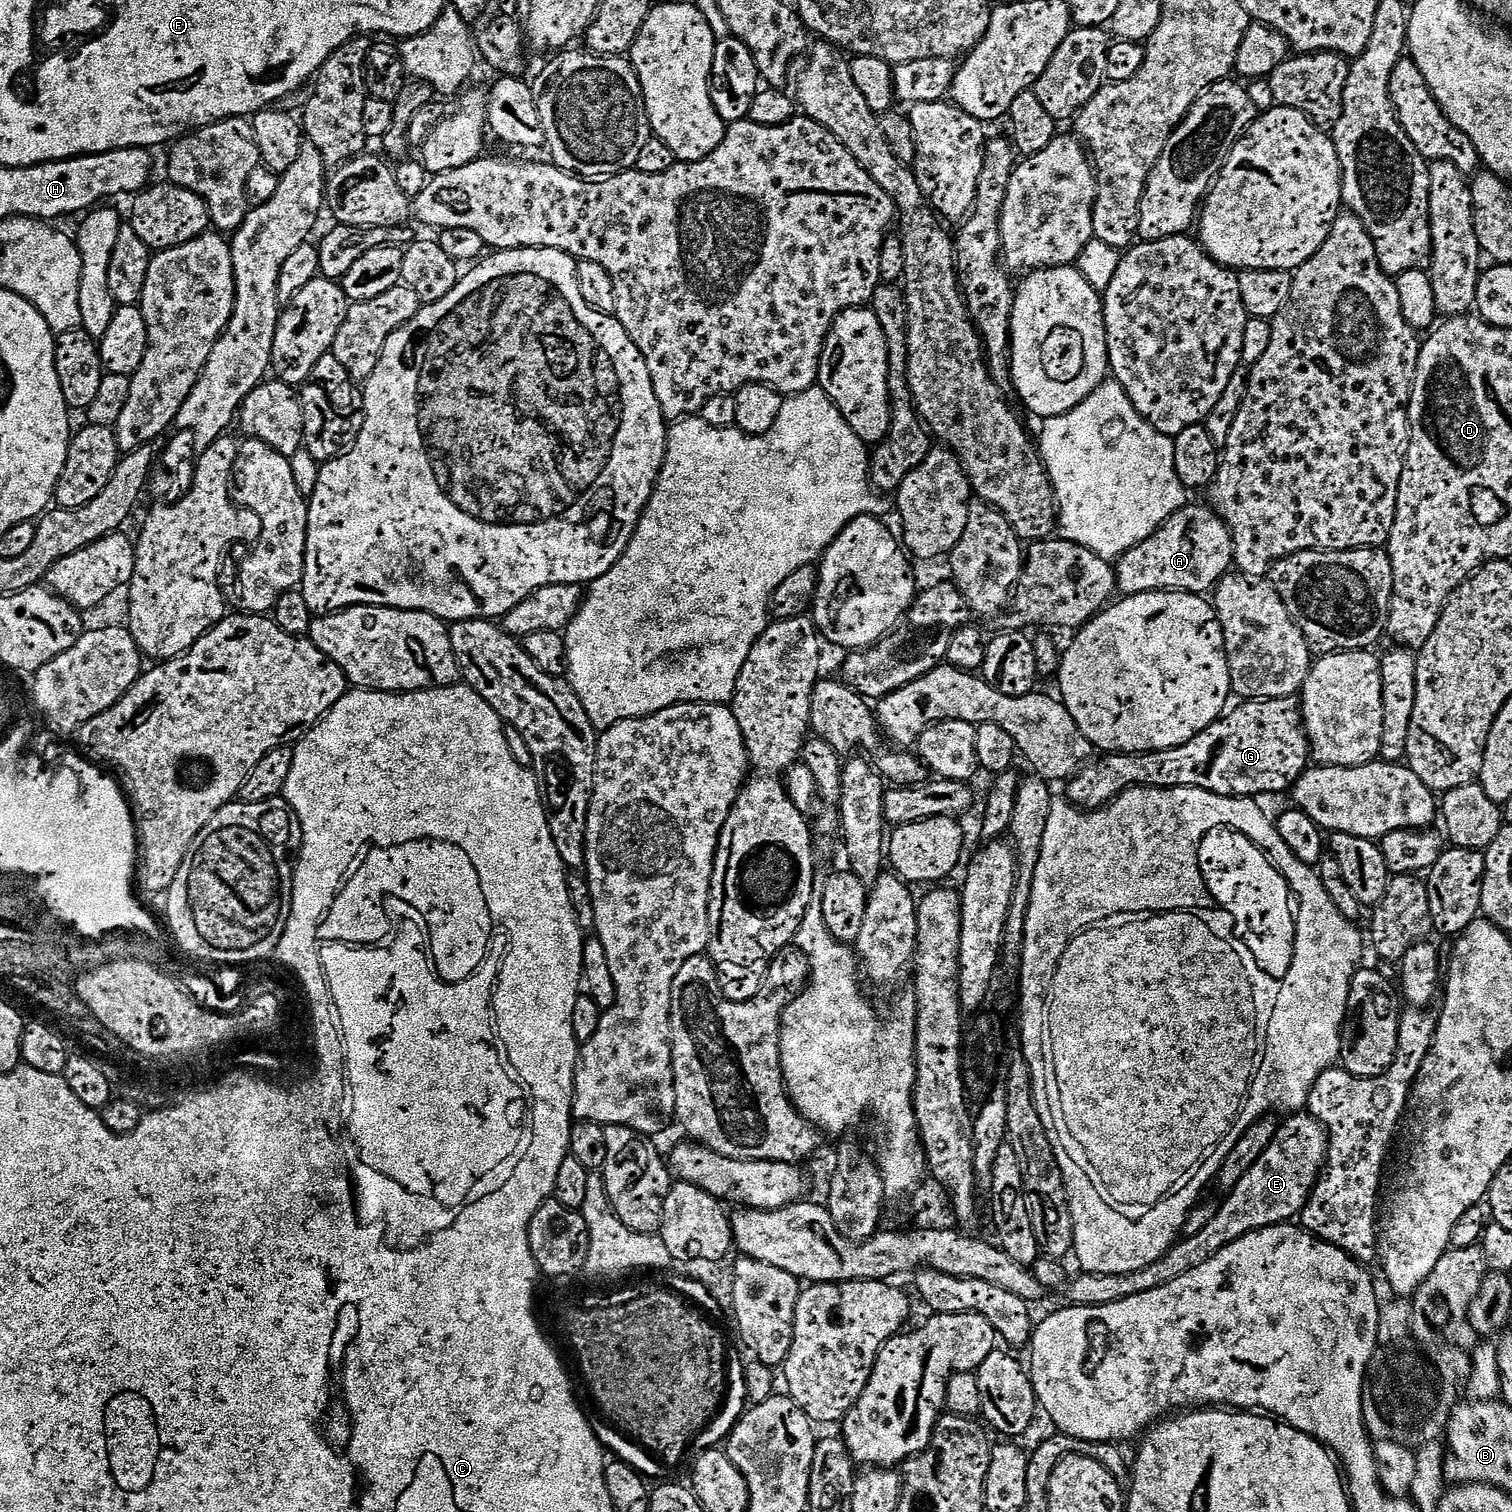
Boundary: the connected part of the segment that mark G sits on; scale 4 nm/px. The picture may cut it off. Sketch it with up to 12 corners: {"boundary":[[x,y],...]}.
{"boundary":[[1245,700],[1165,752],[1104,754],[1067,803],[1128,788],[1287,793],[1310,764],[1297,701]]}

